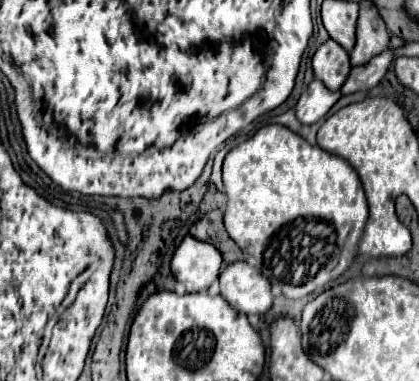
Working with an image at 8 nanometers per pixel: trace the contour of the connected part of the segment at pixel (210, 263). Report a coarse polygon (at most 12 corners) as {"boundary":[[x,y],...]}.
{"boundary":[[187,236],[171,272],[187,292],[205,292],[219,278],[221,252]]}

